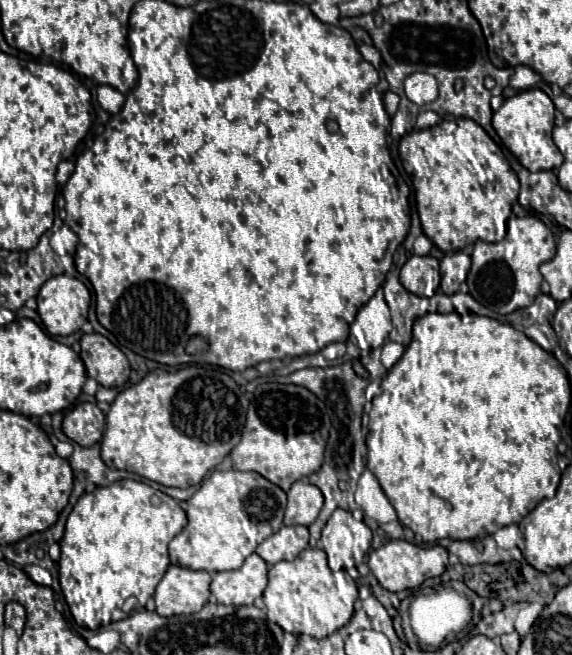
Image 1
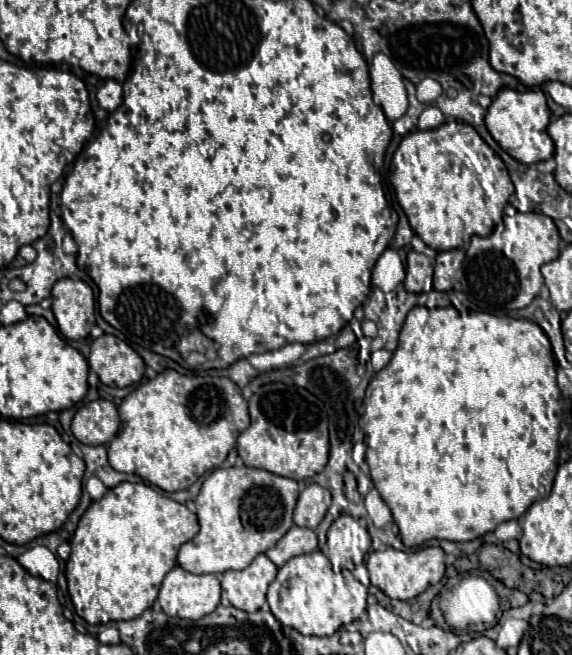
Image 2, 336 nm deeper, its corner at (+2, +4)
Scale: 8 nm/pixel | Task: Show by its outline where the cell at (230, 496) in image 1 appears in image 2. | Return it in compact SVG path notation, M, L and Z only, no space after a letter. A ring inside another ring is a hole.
M230 466L230 468L216 468L202 484L200 494L196 496L196 514L200 522L200 532L194 536L192 542L184 544L178 552L178 564L192 572L192 574L222 574L226 570L244 570L258 554L272 548L294 524L292 514L298 502L298 484L296 480L272 474L260 468L248 466Z

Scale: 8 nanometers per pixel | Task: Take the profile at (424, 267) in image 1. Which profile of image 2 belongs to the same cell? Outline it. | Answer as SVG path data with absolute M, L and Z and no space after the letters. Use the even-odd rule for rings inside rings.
M408 252L404 286L414 294L428 293L433 289L434 258L422 252Z

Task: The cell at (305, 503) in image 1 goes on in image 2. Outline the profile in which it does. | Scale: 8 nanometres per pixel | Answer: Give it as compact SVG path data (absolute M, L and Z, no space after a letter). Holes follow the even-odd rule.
M318 484L306 486L300 492L300 498L298 498L298 504L296 504L294 524L314 530L322 522L322 518L326 516L331 502L331 494L327 489L318 486Z

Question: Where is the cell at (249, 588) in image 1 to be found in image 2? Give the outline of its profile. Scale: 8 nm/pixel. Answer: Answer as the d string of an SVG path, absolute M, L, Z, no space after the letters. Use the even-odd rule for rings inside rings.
M258 554L248 568L222 574L222 596L234 608L256 612L266 602L266 592L276 572L276 564L266 554Z

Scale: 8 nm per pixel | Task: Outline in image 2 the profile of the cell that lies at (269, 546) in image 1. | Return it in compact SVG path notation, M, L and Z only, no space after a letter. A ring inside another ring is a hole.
M292 526L282 540L276 542L274 548L266 552L266 556L280 568L284 566L290 558L300 556L300 554L310 554L318 548L318 536L310 528L300 528Z

